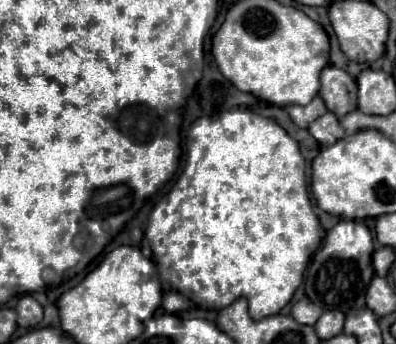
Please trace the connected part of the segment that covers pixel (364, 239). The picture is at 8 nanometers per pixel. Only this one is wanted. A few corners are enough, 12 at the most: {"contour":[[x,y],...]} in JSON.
{"contour":[[339,221],[305,271],[321,309],[365,307],[373,239]]}

